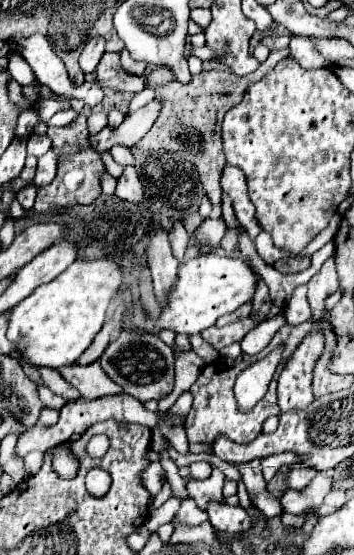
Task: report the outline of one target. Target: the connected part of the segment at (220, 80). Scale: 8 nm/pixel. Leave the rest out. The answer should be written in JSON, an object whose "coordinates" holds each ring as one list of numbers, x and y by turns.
{"coordinates":[[287,49,283,51,273,51,267,61,249,75,235,75,231,71,201,71,199,75,191,75,189,83,177,81,175,73,167,67,157,67,149,75,145,75,145,85,155,89,155,97,161,99,163,107,159,111,157,121,149,129,149,133,135,145,141,151,155,151,155,149,165,149,173,153,185,153,185,159,191,161,197,167,199,181,203,183,203,189,209,197,211,203,221,205,221,189,219,189,219,173,223,171,223,153,221,153,221,141,219,141,219,129,223,115,235,107,249,85,257,83,263,75,267,75,273,65,281,59,287,57]]}

